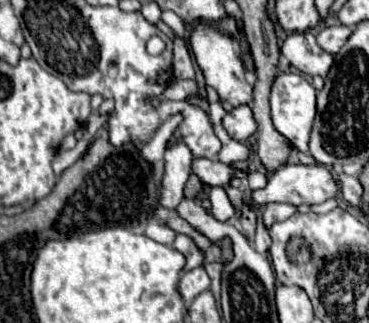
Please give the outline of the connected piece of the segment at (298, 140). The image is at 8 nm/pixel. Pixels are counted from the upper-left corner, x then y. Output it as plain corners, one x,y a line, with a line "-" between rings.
279,74
271,86
271,118
279,134
283,134
299,152
307,152
309,134
315,118
315,88
299,74

